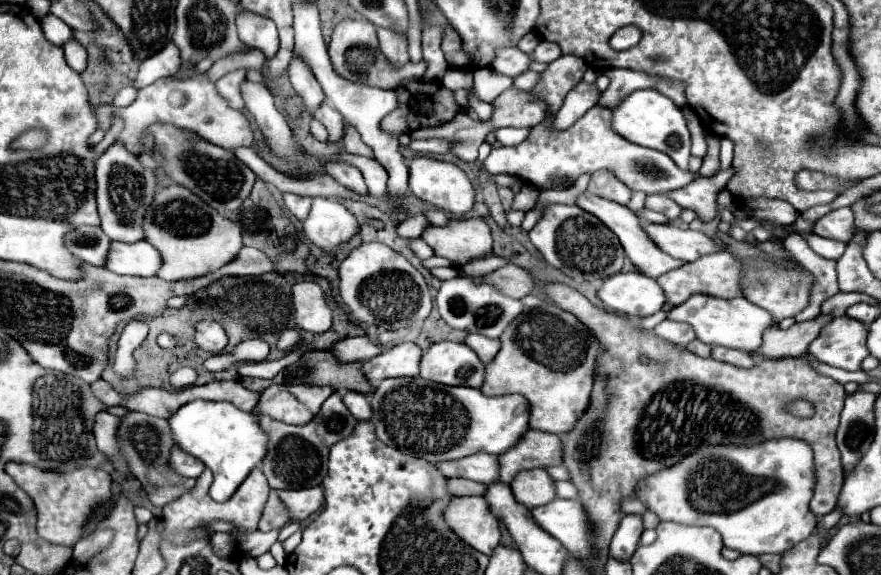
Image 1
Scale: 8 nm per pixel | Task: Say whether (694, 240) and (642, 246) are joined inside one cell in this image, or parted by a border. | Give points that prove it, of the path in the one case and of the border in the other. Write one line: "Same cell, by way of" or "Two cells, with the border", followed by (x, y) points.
Two cells, with the border (643, 223), (646, 235), (650, 236), (650, 239), (657, 245), (657, 248), (660, 248), (670, 257), (685, 261), (685, 263)

